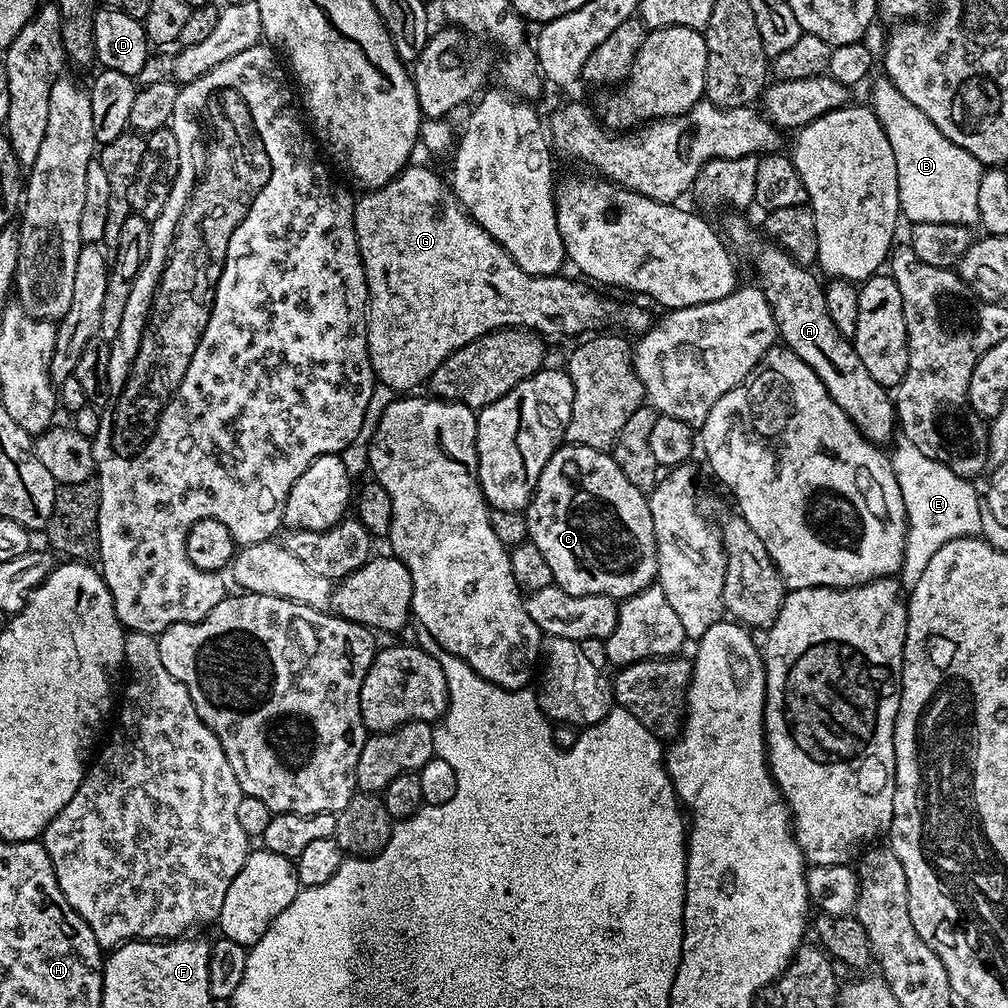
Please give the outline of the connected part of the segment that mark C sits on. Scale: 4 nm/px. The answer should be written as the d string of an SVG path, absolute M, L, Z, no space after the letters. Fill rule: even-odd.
M569 443L557 448L555 454L550 458L550 462L546 462L546 466L538 478L536 491L532 494L532 500L528 504L526 515L528 518L528 540L534 546L538 546L538 550L542 550L542 558L546 558L546 563L550 565L555 587L562 589L563 592L583 597L604 598L602 596L616 596L615 598L623 598L638 594L657 579L656 535L654 534L654 518L650 518L648 496L641 492L639 488L635 488L630 482L630 478L626 478L626 474L622 474L622 466L618 466L615 458L603 448L591 448L590 446Z

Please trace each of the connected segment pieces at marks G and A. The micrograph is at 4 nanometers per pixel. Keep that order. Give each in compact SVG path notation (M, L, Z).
M409 166L398 173L386 186L365 191L363 194L365 195L364 197L359 197L356 200L354 230L358 238L360 257L364 263L364 280L368 283L368 357L372 363L375 379L379 383L385 384L386 387L392 388L396 394L408 394L419 389L416 387L423 380L425 383L434 374L434 370L438 370L438 366L447 356L454 354L462 346L474 342L480 336L485 336L488 332L495 332L501 328L519 328L523 326L525 329L531 330L544 338L549 338L548 336L576 336L575 338L580 338L585 334L599 333L601 330L623 330L625 333L636 332L635 334L643 334L654 323L654 316L651 316L642 305L619 304L616 300L607 300L606 297L599 296L596 292L591 292L587 288L589 285L579 279L576 279L577 281L567 280L564 274L554 276L526 274L526 270L522 270L522 266L518 266L514 262L514 258L510 258L510 254L506 251L504 245L492 239L492 236L482 230L482 226L475 224L468 216L468 213L461 208L458 198L446 183L445 177L443 180L438 173L431 172L428 168Z
M728 214L725 216L728 217L724 220L724 228L722 227L723 235L733 245L734 243L748 243L752 264L756 267L757 274L760 275L758 287L764 291L764 301L774 314L776 330L783 347L787 348L791 355L802 358L802 362L810 366L814 374L818 374L830 398L834 398L834 402L838 402L838 406L846 410L850 422L858 426L860 433L870 443L877 446L887 445L887 440L893 439L898 428L893 397L889 389L874 382L866 366L862 366L862 358L858 358L851 339L843 336L838 326L834 326L824 297L825 285L816 281L817 273L811 267L799 264L779 244L769 242L764 238L756 240L751 226L740 217L743 215Z

